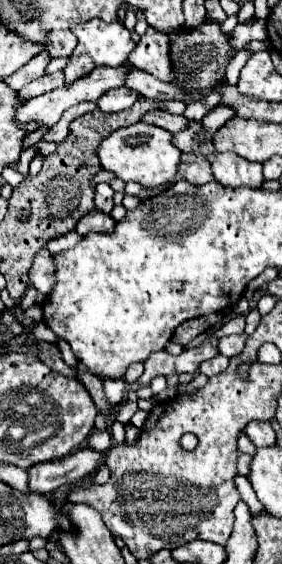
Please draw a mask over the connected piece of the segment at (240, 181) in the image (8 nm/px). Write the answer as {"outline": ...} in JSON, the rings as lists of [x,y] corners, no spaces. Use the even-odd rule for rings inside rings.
{"outline":[[[210,153],[206,159],[212,167],[214,179],[226,187],[236,189],[246,185],[246,187],[258,189],[264,183],[260,163],[252,163],[234,153]]]}

